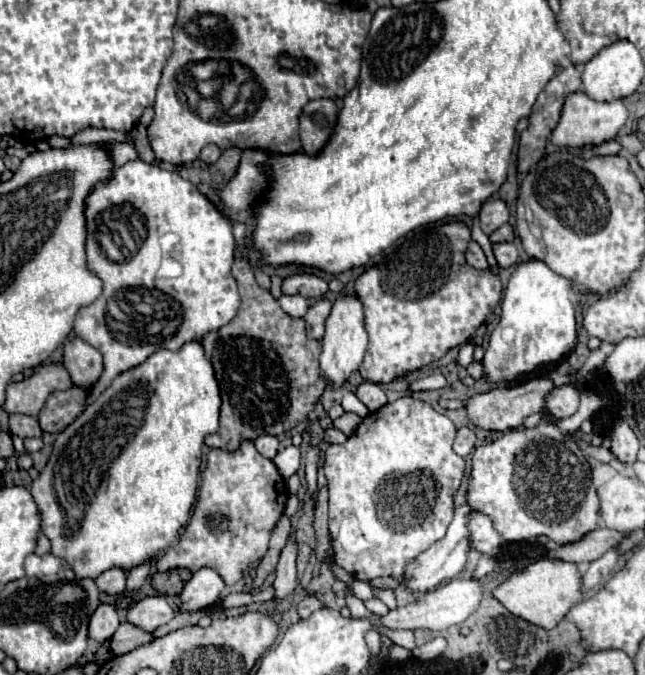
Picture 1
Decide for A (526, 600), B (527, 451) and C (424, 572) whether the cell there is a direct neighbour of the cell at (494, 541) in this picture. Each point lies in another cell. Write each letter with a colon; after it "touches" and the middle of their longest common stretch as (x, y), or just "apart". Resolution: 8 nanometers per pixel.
A: apart
B: touches (490, 522)
C: touches (468, 530)

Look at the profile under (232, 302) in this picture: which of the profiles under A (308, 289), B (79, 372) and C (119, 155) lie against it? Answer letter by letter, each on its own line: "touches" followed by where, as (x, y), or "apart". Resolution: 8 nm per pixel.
A: apart
B: touches (99, 353)
C: touches (126, 161)

